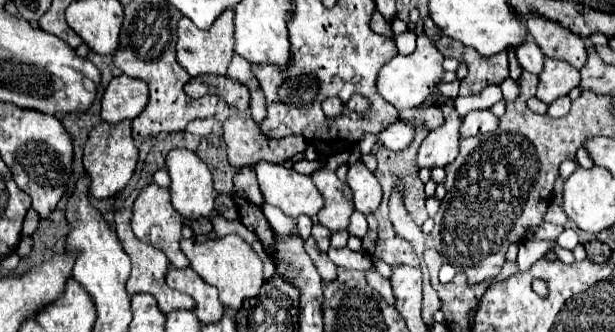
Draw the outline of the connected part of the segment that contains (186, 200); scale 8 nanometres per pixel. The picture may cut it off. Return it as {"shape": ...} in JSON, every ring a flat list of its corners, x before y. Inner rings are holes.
{"shape":[[175,148,167,156,167,172,171,176,171,202,173,208,187,220,197,220,197,218,209,218,213,208,215,208,215,188,213,188,213,178,205,162,193,154,191,150,185,148]]}

